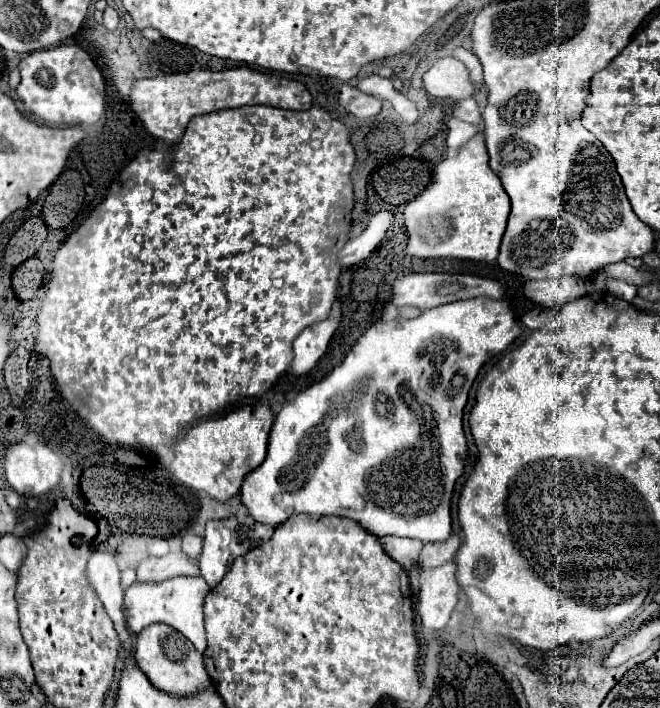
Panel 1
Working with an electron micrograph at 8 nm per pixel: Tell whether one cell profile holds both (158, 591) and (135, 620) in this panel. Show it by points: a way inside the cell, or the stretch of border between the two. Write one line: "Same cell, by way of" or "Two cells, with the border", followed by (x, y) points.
Same cell, by way of (141, 605)

